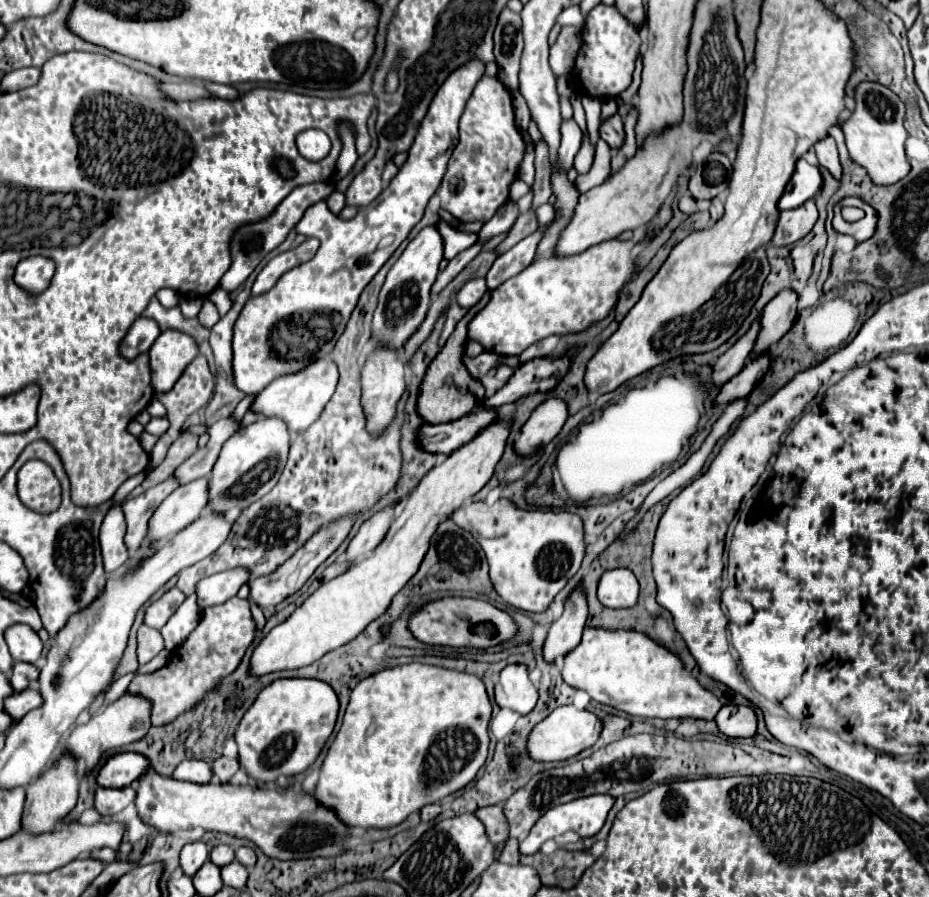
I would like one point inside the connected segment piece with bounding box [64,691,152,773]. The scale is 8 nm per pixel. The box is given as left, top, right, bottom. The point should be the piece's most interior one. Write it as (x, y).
(126, 720)

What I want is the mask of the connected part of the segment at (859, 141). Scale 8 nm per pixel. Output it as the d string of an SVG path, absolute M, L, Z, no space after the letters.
M860 83L856 87L856 109L842 125L846 149L854 163L866 169L874 185L892 185L910 173L910 163L904 155L904 141L908 137L904 129L904 105L898 95L888 91L880 83Z

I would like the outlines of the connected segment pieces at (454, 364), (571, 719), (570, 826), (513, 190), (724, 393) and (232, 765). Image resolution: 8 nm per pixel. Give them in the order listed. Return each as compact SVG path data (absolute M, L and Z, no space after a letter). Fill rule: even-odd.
M486 291L484 297L476 304L468 313L466 317L456 325L456 331L450 335L450 339L446 341L446 345L440 349L440 353L432 359L432 363L428 365L426 369L426 375L420 383L420 393L418 393L418 403L416 403L416 411L418 415L430 423L430 425L436 425L436 423L448 423L450 419L460 419L468 413L472 413L474 409L482 407L484 403L484 387L480 385L480 381L474 381L468 371L464 371L464 365L462 365L462 353L464 353L464 347L466 347L466 339L468 339L468 323L470 319L488 303L490 300L491 291ZM446 375L454 375L454 385L448 387L444 383Z
M564 705L554 709L544 721L540 721L532 729L532 735L528 739L528 753L536 761L564 761L592 747L598 741L600 731L602 731L602 721L598 715L586 709L580 711L574 705Z
M590 795L590 797L580 797L580 799L574 799L574 801L568 801L564 805L558 805L558 807L552 807L550 811L546 811L532 827L530 835L520 843L520 855L532 855L540 849L540 845L548 839L554 839L566 831L576 831L580 837L592 837L596 835L604 821L606 821L606 815L608 811L612 809L614 805L614 797L612 795Z
M516 178L510 186L509 197L513 201L518 201L520 198L526 195L526 193L528 193L530 190L531 190L530 186L528 186L520 178Z
M768 355L748 361L748 365L720 389L718 397L714 399L714 405L728 405L736 399L750 395L750 391L754 389L754 385L762 379L766 371L768 371Z
M220 757L220 759L216 759L216 761L212 763L214 775L216 775L220 781L224 781L224 783L230 781L232 775L234 775L238 769L240 769L238 757Z

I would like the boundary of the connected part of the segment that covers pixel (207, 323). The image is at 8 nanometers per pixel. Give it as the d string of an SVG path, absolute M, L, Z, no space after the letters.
M204 299L202 309L200 309L200 323L202 323L204 327L210 329L219 321L219 319L220 315L216 306L212 303L212 301Z

